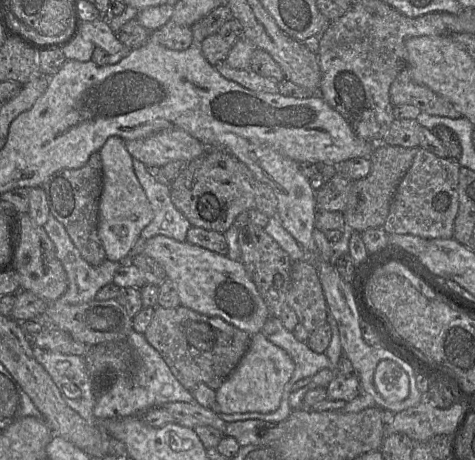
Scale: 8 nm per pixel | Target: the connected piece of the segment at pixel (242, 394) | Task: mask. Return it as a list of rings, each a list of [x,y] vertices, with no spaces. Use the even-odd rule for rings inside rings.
[[[262,332],[252,335],[249,347],[239,364],[216,390],[216,412],[233,414],[276,411],[294,369],[294,361],[284,349],[269,341]]]

